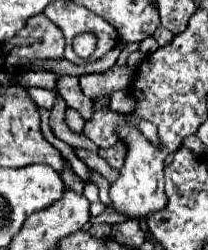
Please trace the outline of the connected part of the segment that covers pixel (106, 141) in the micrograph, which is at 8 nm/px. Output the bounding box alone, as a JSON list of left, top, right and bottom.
[84,108,124,148]

